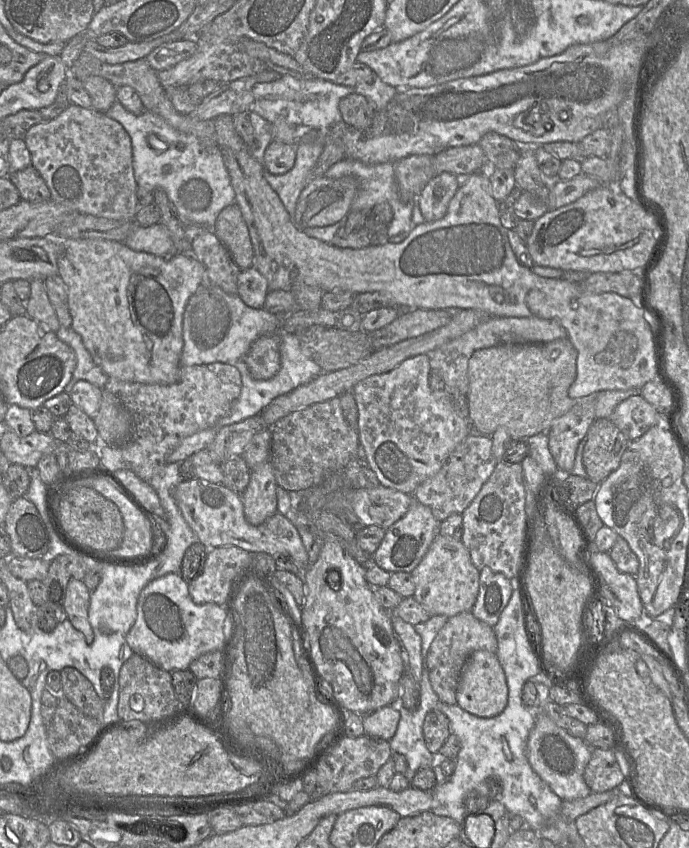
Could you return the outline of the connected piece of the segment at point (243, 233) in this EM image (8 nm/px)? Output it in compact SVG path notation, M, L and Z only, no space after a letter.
M237 203L226 206L219 213L212 230L240 270L253 267L254 251L249 230Z

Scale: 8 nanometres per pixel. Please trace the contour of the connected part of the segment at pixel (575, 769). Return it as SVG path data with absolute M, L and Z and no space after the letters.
M534 677L529 680L536 687L537 698L534 707L530 708L535 715L535 724L527 740L528 761L532 769L562 801L585 798L591 793L584 780L584 770L591 758L592 749L584 739L569 735L543 712L544 706L550 701L550 687L536 681Z

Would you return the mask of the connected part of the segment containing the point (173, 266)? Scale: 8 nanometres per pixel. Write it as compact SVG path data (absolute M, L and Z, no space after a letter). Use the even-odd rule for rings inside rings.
M65 239L63 249L58 257L58 275L63 279L67 290L68 307L72 317L71 328L77 332L94 363L102 369L107 377L126 382L143 384L171 385L179 381L181 353L183 349L182 322L185 306L189 298L203 284L205 268L191 253L173 253L159 256L151 253L135 251L121 241L104 239Z

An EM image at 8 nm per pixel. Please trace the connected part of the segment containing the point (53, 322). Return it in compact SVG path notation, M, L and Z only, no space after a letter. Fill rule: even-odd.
M34 278L30 281L31 294L26 302L26 314L36 322L56 333L60 323L48 298L44 279Z

